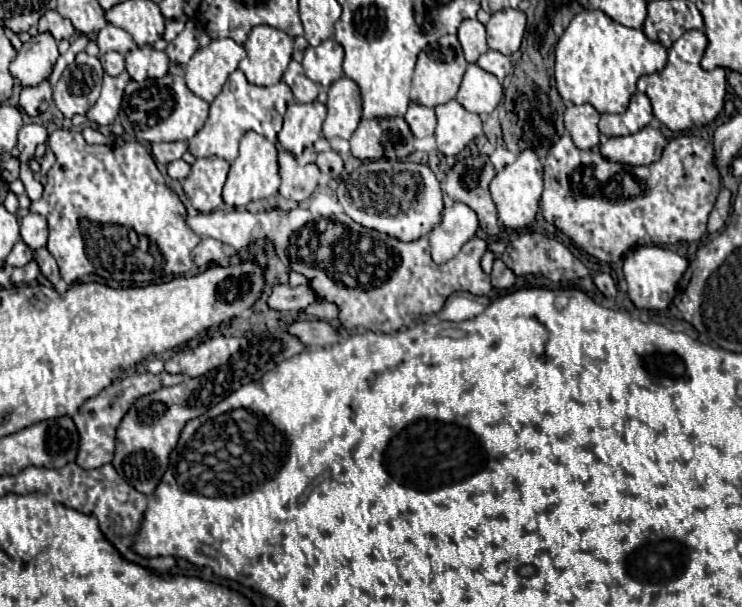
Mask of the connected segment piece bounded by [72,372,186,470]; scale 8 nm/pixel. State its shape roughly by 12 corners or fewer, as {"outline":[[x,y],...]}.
{"outline":[[132,374],[114,380],[72,416],[76,464],[112,462],[114,434],[144,394],[180,384],[184,374]]}

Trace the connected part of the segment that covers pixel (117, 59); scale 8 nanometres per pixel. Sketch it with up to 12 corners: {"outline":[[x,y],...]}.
{"outline":[[118,52],[102,54],[104,70],[118,76],[124,70],[124,56]]}

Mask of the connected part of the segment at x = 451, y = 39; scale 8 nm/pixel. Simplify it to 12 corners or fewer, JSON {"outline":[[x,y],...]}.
{"outline":[[456,36],[426,46],[412,102],[436,108],[456,98],[466,58]]}

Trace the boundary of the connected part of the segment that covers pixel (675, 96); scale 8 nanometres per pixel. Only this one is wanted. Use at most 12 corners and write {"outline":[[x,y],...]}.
{"outline":[[702,30],[644,76],[654,116],[684,132],[724,108],[726,70],[702,70]]}

